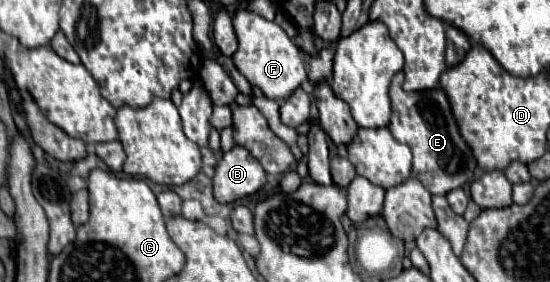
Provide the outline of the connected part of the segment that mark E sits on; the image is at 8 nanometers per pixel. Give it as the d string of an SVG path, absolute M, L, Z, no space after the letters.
M399 71L393 77L389 91L391 109L393 109L389 131L397 141L407 143L411 147L413 175L421 179L421 183L431 195L447 195L457 187L465 187L475 175L477 161L459 133L447 95L443 93L441 87L435 87L431 91L405 93L401 85L403 85L403 73Z

